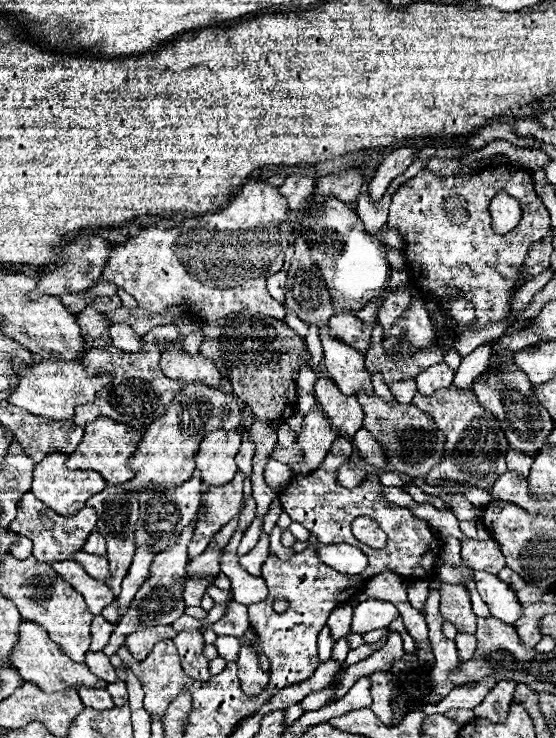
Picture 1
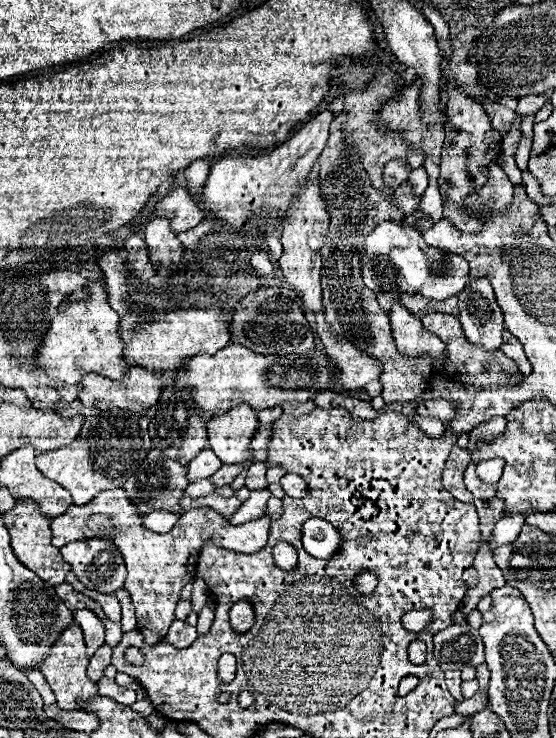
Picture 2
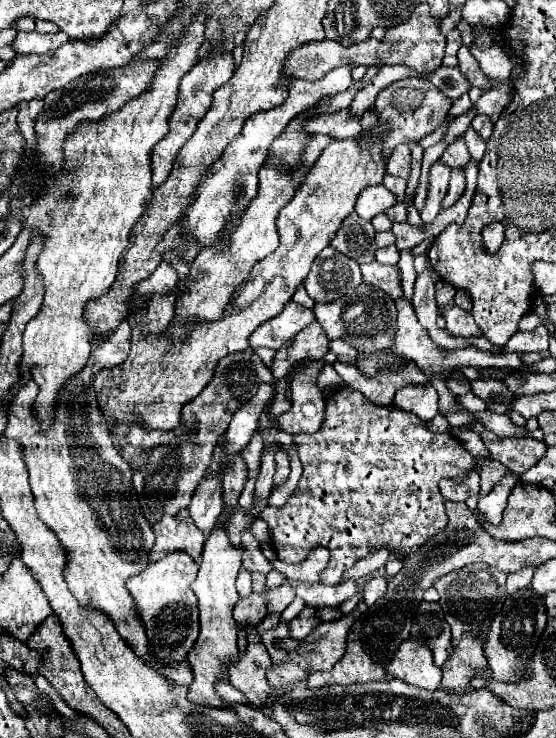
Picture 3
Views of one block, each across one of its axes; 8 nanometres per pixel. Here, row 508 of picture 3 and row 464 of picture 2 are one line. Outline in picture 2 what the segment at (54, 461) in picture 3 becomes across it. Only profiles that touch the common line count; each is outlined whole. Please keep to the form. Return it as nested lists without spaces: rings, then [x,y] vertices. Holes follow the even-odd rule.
[[[108,410],[86,418],[78,438],[72,444],[36,456],[36,466],[46,478],[52,478],[66,488],[76,506],[84,506],[100,490],[120,488],[124,480],[128,480],[128,476],[132,476],[132,472],[136,472],[136,468],[144,462],[146,454],[150,452],[150,440],[146,414]]]

